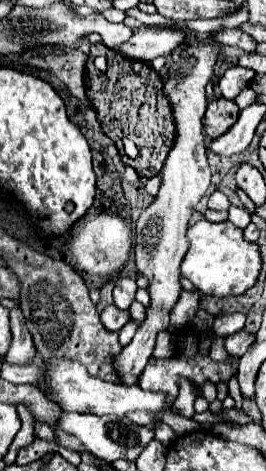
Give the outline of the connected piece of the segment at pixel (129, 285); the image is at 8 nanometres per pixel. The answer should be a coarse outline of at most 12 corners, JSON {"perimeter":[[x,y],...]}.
{"perimeter":[[120,276],[114,286],[114,304],[128,310],[138,286],[134,278]]}

